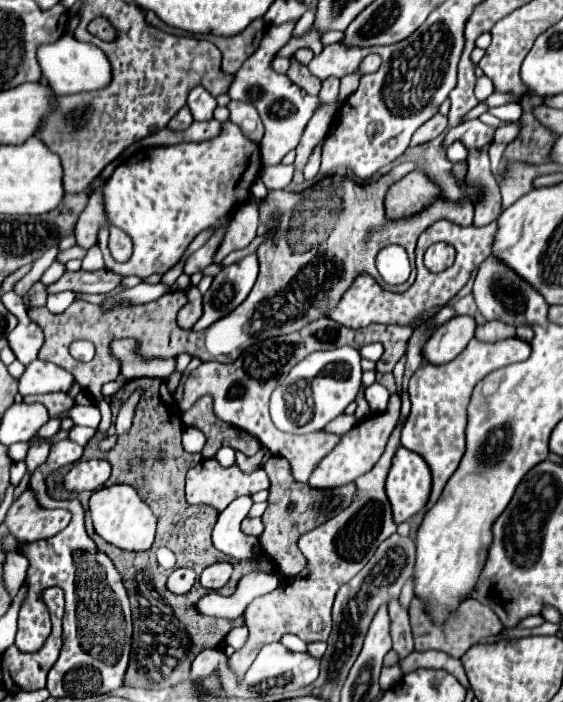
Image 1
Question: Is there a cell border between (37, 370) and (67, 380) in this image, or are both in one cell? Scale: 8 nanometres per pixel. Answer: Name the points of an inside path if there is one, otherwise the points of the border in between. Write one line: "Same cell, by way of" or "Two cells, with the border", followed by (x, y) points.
Same cell, by way of (49, 380)

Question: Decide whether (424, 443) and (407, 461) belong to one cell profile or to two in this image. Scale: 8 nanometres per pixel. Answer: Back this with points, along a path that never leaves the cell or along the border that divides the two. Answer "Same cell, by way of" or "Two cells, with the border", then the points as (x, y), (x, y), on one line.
Two cells, with the border (400, 445), (421, 456), (429, 465), (432, 476), (429, 501), (425, 509), (419, 512), (419, 515), (412, 517), (410, 521)

